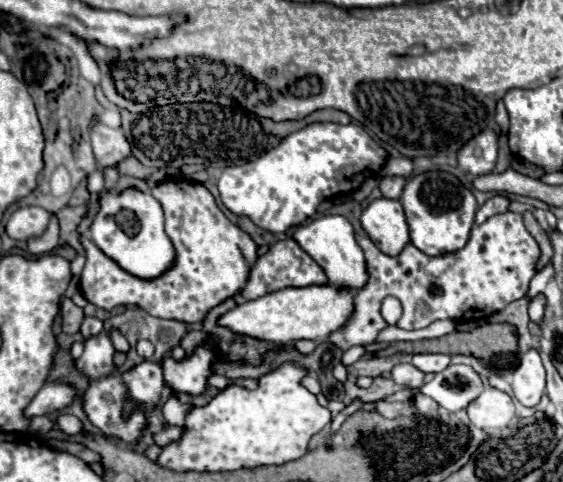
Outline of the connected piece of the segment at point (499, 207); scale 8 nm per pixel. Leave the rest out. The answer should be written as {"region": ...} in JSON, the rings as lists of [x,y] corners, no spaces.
{"region":[[[496,195],[492,199],[488,199],[478,211],[476,211],[476,223],[484,223],[488,217],[492,215],[498,215],[498,213],[504,213],[508,211],[508,199],[502,197],[502,195]]]}

